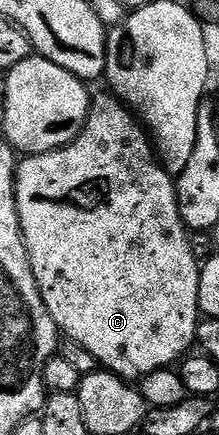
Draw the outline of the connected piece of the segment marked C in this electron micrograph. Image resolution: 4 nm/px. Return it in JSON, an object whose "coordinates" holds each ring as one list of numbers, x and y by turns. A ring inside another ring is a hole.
{"coordinates":[[104,91,101,97,93,96,88,106,84,130,70,144,54,151,25,156,16,167,16,202,20,233,24,236,30,267,34,271,38,291,54,319,57,330,67,340,86,347,86,351,94,355,97,366,103,367,109,373,115,373,117,377,143,379,154,371,175,366,191,350,188,348,196,345,196,327,202,320,198,303,201,262,196,261,195,255,192,254,192,245,188,242,190,230,185,227,178,211,174,177,161,165,144,125,120,98,108,91]]}

